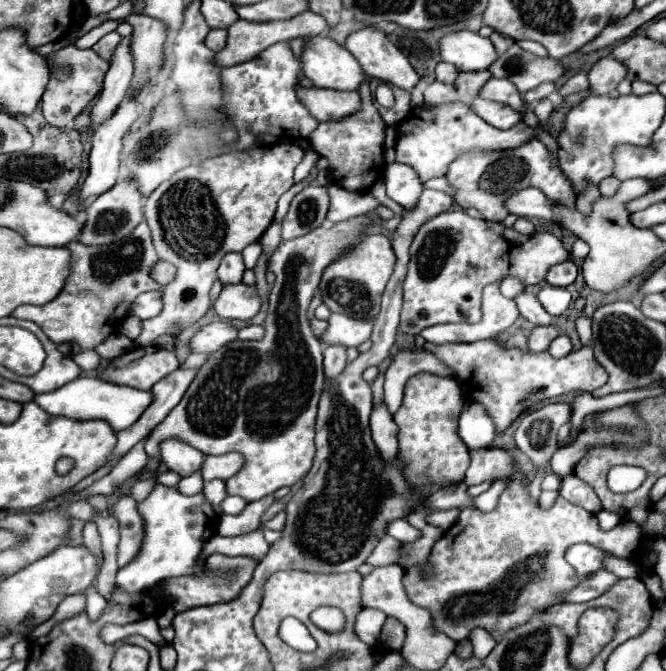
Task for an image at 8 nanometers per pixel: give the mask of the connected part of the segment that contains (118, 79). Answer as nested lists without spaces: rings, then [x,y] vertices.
[[[123,36],[121,42],[115,48],[115,54],[111,58],[111,68],[105,76],[105,86],[99,98],[93,104],[91,110],[91,122],[93,128],[97,128],[111,112],[115,112],[115,106],[119,106],[131,86],[133,78],[133,54],[131,54],[131,36]]]

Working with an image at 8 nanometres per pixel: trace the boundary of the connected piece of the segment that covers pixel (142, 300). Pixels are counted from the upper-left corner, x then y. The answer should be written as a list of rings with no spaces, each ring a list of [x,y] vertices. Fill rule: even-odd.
[[[161,290],[155,292],[147,292],[143,296],[137,296],[133,308],[131,308],[131,316],[137,316],[139,320],[149,320],[155,318],[161,310],[163,310],[163,302],[161,302]]]

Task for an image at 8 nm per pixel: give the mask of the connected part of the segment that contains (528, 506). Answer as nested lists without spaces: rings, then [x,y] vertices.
[[[477,448],[469,450],[469,456],[467,486],[495,480],[507,482],[497,508],[487,514],[463,508],[459,520],[433,546],[429,568],[435,574],[425,578],[419,568],[409,568],[403,576],[409,600],[427,608],[433,616],[433,628],[451,640],[467,640],[473,628],[485,628],[495,640],[501,640],[515,626],[543,614],[549,606],[561,604],[563,594],[579,584],[577,572],[565,560],[565,550],[573,544],[593,544],[619,558],[631,558],[637,550],[643,532],[633,522],[617,524],[605,532],[599,528],[595,514],[585,512],[561,496],[549,510],[541,508],[529,496],[527,480],[515,468],[507,450]]]

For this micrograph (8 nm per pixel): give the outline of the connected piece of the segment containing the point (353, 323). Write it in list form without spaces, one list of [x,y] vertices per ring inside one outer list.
[[[331,314],[329,328],[321,336],[321,342],[325,346],[331,346],[331,344],[341,344],[347,348],[359,346],[365,340],[369,340],[371,328],[373,328],[371,322],[357,322],[357,320],[345,318],[343,314],[341,314],[341,318],[333,318],[333,314]]]

